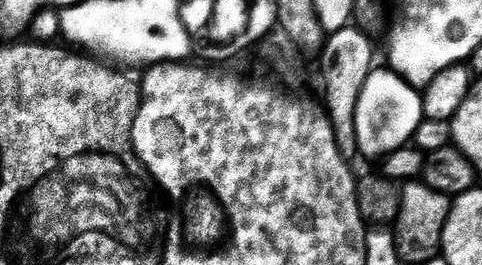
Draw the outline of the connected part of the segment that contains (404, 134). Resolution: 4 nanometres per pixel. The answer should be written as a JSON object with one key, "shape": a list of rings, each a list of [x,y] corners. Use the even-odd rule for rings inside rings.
{"shape":[[[375,68],[363,87],[356,108],[354,138],[359,151],[368,159],[382,159],[394,150],[405,148],[426,119],[421,92],[392,69]]]}

